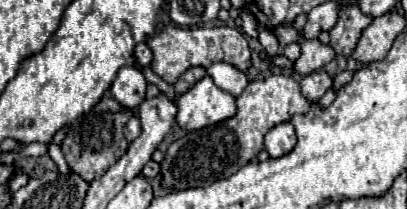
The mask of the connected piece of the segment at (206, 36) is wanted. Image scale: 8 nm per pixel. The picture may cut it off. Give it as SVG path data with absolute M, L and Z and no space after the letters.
M166 26L162 32L148 36L146 44L152 50L152 72L158 74L168 84L174 84L180 74L184 74L192 66L204 66L212 62L230 62L242 72L250 66L250 48L248 40L240 30L229 26L191 27L180 28L180 26Z

